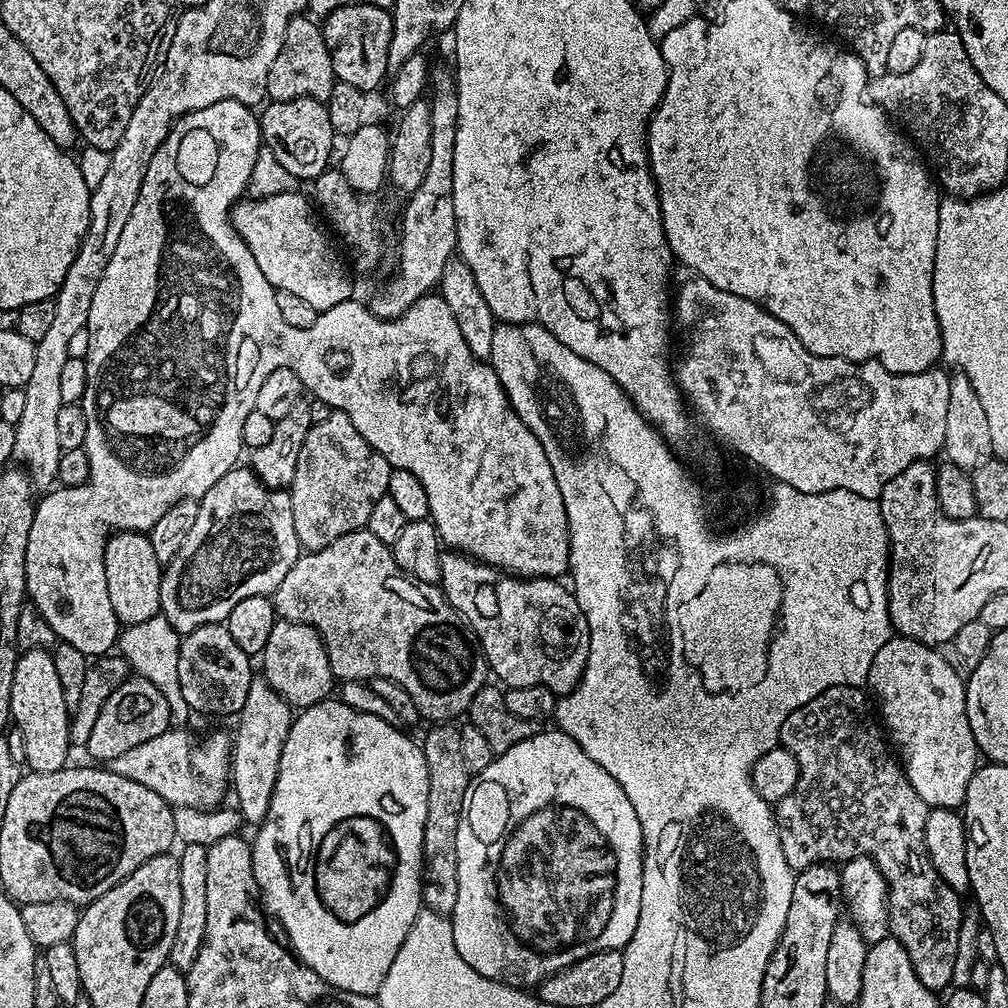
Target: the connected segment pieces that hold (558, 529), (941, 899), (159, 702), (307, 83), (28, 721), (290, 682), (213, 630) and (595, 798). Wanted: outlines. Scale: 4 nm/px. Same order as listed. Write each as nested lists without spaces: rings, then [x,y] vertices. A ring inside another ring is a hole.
[[[237,100],[214,102],[214,106],[206,106],[176,121],[162,146],[158,146],[154,158],[150,158],[150,166],[146,166],[146,178],[142,182],[142,190],[138,190],[138,202],[134,202],[134,210],[130,210],[130,218],[122,229],[122,235],[118,237],[118,246],[114,246],[114,258],[110,258],[110,266],[106,266],[106,274],[102,274],[102,282],[98,282],[94,302],[90,302],[87,327],[90,346],[86,359],[86,394],[82,401],[88,423],[83,450],[90,462],[90,482],[76,488],[60,486],[39,497],[34,522],[30,526],[30,538],[26,542],[24,563],[26,596],[31,607],[40,612],[46,622],[50,622],[50,630],[54,630],[57,641],[74,646],[74,650],[82,650],[86,657],[100,658],[111,653],[122,631],[122,625],[114,614],[114,606],[110,606],[110,590],[106,590],[104,547],[108,545],[110,533],[148,534],[158,518],[162,518],[162,514],[175,503],[183,500],[199,501],[206,490],[210,490],[210,486],[214,486],[214,482],[222,478],[222,474],[237,467],[239,460],[236,459],[244,448],[242,426],[246,423],[246,414],[256,411],[256,399],[262,382],[266,382],[266,377],[279,368],[294,370],[305,389],[313,397],[328,403],[332,409],[346,414],[358,433],[362,434],[374,451],[386,458],[386,462],[393,468],[410,470],[410,474],[414,474],[414,478],[418,478],[418,482],[426,486],[426,496],[430,501],[429,517],[432,525],[440,532],[441,541],[449,549],[463,552],[479,563],[489,564],[491,568],[499,568],[502,572],[521,578],[560,578],[563,577],[563,572],[565,575],[569,571],[568,515],[562,500],[562,490],[558,488],[554,470],[550,468],[550,458],[546,458],[542,442],[538,442],[526,422],[522,422],[522,418],[512,408],[491,363],[477,360],[470,346],[466,346],[466,338],[462,338],[462,330],[458,330],[458,322],[454,322],[450,306],[446,306],[440,295],[423,296],[418,302],[414,302],[414,306],[410,306],[410,310],[393,320],[378,318],[367,303],[359,304],[359,299],[356,298],[338,302],[338,306],[319,313],[317,320],[308,328],[296,329],[282,318],[275,297],[277,289],[266,282],[266,274],[258,270],[258,262],[254,262],[250,246],[246,246],[243,238],[236,233],[236,227],[230,219],[232,208],[249,191],[254,162],[258,162],[261,147],[257,113],[249,105]]]
[[[850,684],[828,688],[822,694],[815,696],[810,702],[806,702],[806,706],[794,710],[794,714],[790,714],[790,718],[786,718],[786,722],[782,722],[780,744],[786,750],[790,750],[790,754],[794,754],[794,758],[798,762],[800,777],[794,786],[794,790],[790,794],[786,794],[786,798],[782,798],[780,803],[775,805],[776,833],[779,834],[780,841],[782,842],[782,854],[786,854],[786,862],[793,870],[808,868],[812,864],[853,860],[859,856],[872,857],[872,859],[876,861],[878,870],[883,874],[884,881],[888,883],[888,931],[895,940],[902,942],[906,954],[910,954],[910,962],[914,966],[914,974],[918,974],[922,986],[926,986],[930,991],[940,994],[949,987],[947,984],[951,982],[952,975],[956,972],[956,955],[960,952],[960,946],[962,947],[962,903],[960,904],[962,896],[961,893],[952,889],[950,885],[939,876],[938,870],[931,864],[931,859],[927,855],[926,842],[924,841],[924,831],[926,830],[929,806],[926,802],[922,802],[922,798],[914,790],[914,786],[910,786],[908,776],[904,773],[903,767],[898,763],[897,757],[893,755],[893,753],[893,757],[888,753],[889,745],[882,735],[881,725],[878,723],[874,712],[874,717],[872,717],[872,712],[868,709],[868,700],[860,692],[863,691],[861,691],[859,687]]]
[[[132,674],[106,698],[94,730],[91,731],[86,752],[96,759],[93,761],[111,762],[118,758],[118,754],[126,754],[126,750],[134,750],[134,746],[142,746],[142,742],[158,738],[158,734],[167,732],[171,724],[170,706],[162,690],[158,690],[154,682]]]
[[[311,15],[295,16],[286,26],[284,45],[278,58],[274,58],[274,66],[270,66],[267,99],[297,100],[309,96],[327,102],[337,83],[334,66],[330,62],[330,50],[326,50],[323,27]]]
[[[39,648],[21,651],[14,666],[14,686],[10,690],[11,723],[22,730],[22,742],[26,742],[23,763],[33,772],[56,772],[69,763],[68,726],[70,714],[62,698],[62,682],[58,682],[58,670],[54,670],[51,651]]]
[[[277,619],[274,630],[262,653],[263,679],[293,709],[303,710],[329,699],[334,692],[334,677],[330,670],[330,658],[322,638],[308,624]]]
[[[223,623],[198,626],[198,630],[181,639],[178,650],[178,686],[182,686],[182,698],[186,698],[193,713],[235,717],[246,706],[246,694],[250,694],[252,664],[242,646],[230,638],[230,630]]]
[[[551,731],[535,732],[526,738],[526,742],[510,746],[510,750],[493,758],[486,770],[475,773],[469,779],[458,826],[458,902],[454,902],[454,910],[450,913],[454,946],[458,946],[462,962],[474,966],[478,974],[525,990],[540,985],[548,977],[577,964],[590,954],[624,949],[630,938],[634,938],[634,926],[638,926],[638,914],[642,910],[644,835],[638,814],[634,814],[634,806],[630,806],[630,798],[626,798],[626,790],[622,790],[622,786],[614,782],[614,778],[610,778],[610,774],[606,774],[606,770],[602,770],[602,766],[598,766],[598,762],[594,762],[594,758],[590,758],[590,754],[586,754],[586,750],[570,738],[570,734]]]

